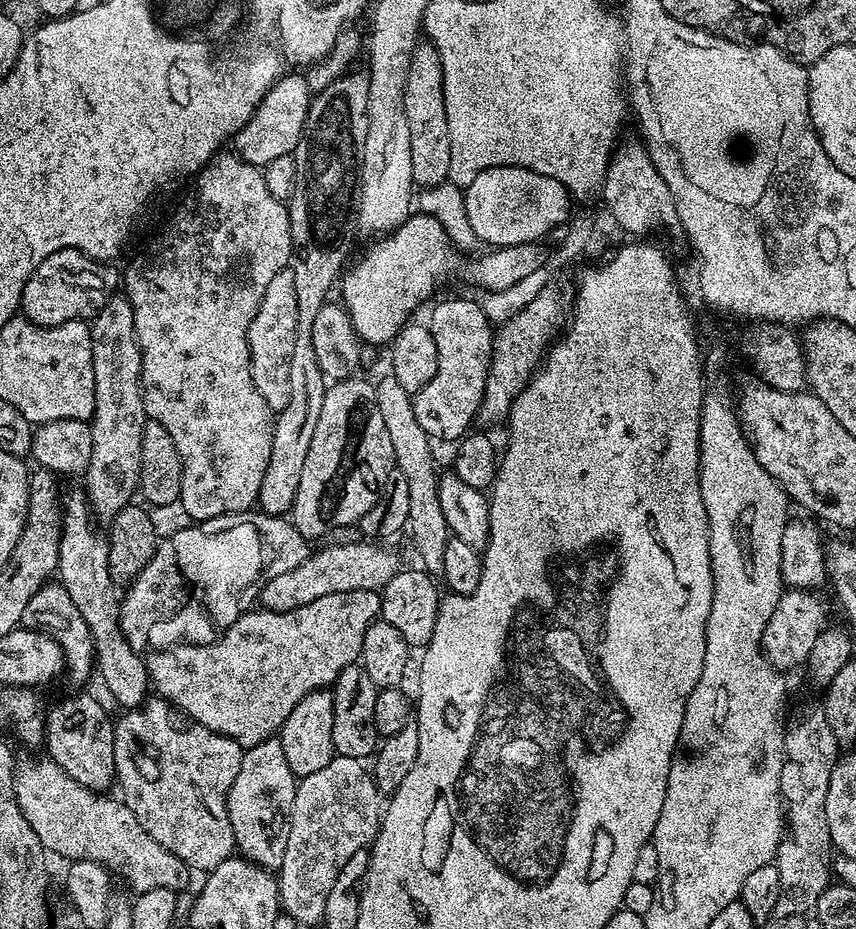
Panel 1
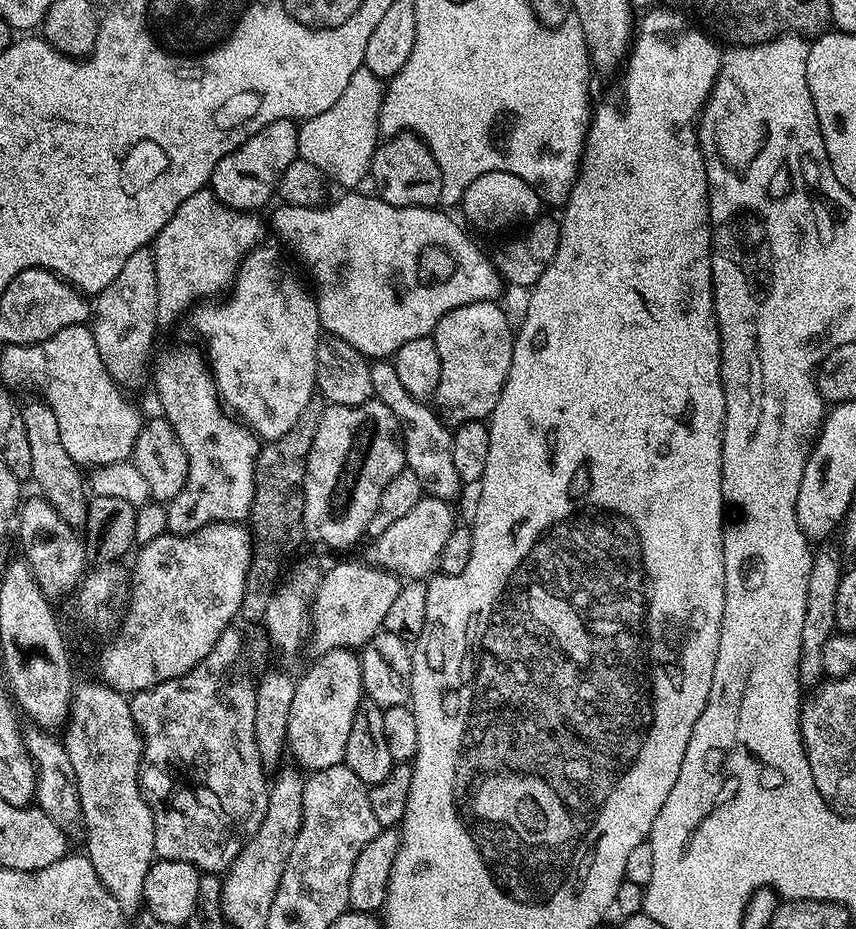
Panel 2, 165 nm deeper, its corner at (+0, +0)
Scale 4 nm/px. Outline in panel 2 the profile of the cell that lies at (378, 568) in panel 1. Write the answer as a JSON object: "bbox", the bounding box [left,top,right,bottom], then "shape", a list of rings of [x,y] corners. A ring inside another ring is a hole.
{"bbox":[367,494,456,580],"shape":[[[425,494],[400,521],[394,522],[387,530],[382,530],[371,541],[368,548],[367,563],[387,572],[395,572],[401,578],[408,580],[424,580],[428,578],[441,563],[446,542],[451,540],[456,528],[456,512],[447,500],[439,500]]]}

